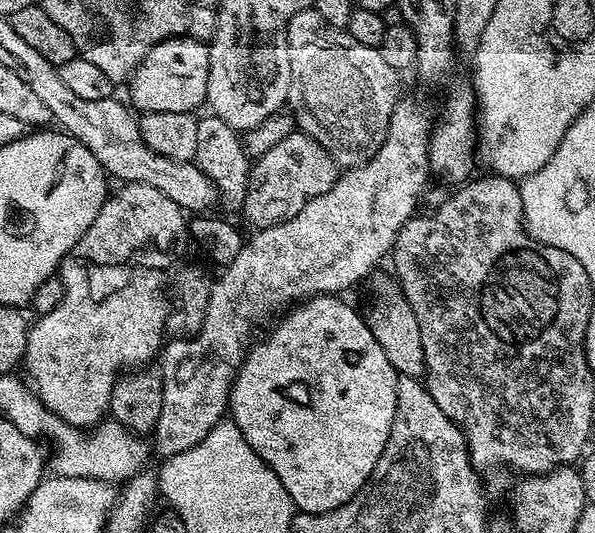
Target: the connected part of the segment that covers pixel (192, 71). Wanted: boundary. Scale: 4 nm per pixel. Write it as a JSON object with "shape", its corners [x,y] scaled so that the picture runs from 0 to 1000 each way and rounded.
{"shape":[[[314,66],[269,79],[255,86],[255,94],[249,94],[245,107],[232,118],[229,131],[218,141],[215,163],[220,188],[217,193],[234,212],[326,210],[338,195],[341,201],[348,193],[353,176],[353,92],[341,77],[323,75]]]}

